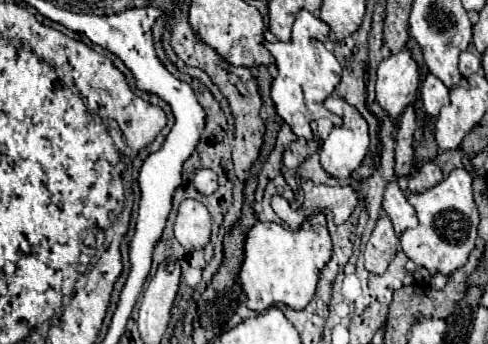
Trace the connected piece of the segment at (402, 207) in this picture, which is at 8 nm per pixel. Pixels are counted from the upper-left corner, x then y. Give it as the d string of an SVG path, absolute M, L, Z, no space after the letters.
M397 181L387 185L385 197L383 197L383 209L391 217L391 223L393 223L397 235L401 235L405 229L411 229L411 227L417 225L415 209L407 203L407 197L399 189Z

